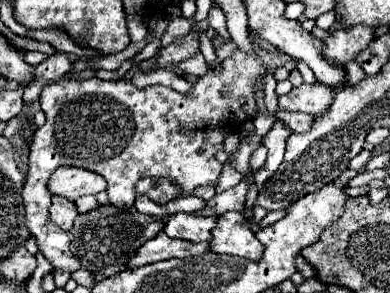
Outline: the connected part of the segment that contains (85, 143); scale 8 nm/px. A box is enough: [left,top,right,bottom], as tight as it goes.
[23,48,295,270]

